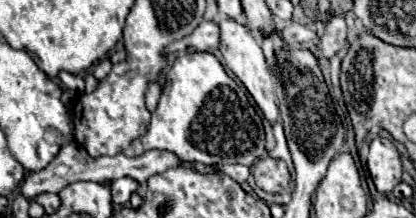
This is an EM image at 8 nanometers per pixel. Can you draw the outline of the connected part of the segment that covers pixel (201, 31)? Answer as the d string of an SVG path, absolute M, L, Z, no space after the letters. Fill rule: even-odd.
M202 21L190 37L168 45L164 49L165 54L185 51L192 47L194 51L210 51L218 45L218 25L214 21Z

